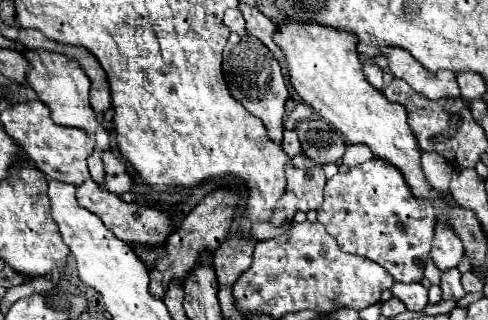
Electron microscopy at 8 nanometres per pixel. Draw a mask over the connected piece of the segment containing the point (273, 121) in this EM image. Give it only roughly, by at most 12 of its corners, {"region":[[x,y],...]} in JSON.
{"region":[[230,33],[222,67],[234,99],[280,143],[288,87],[258,39]]}

